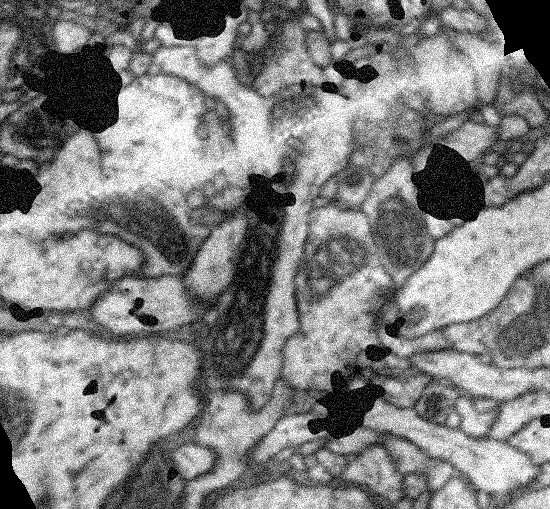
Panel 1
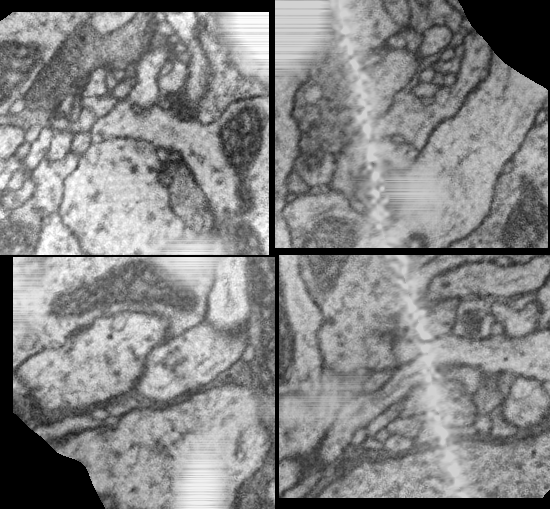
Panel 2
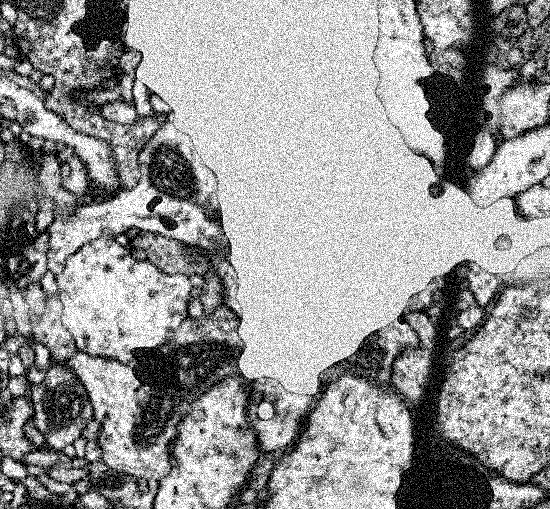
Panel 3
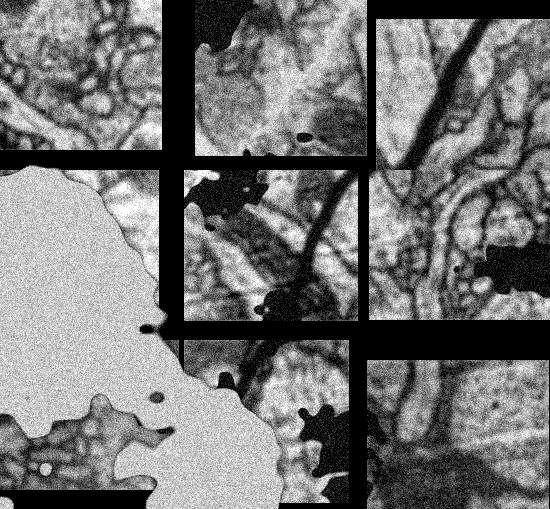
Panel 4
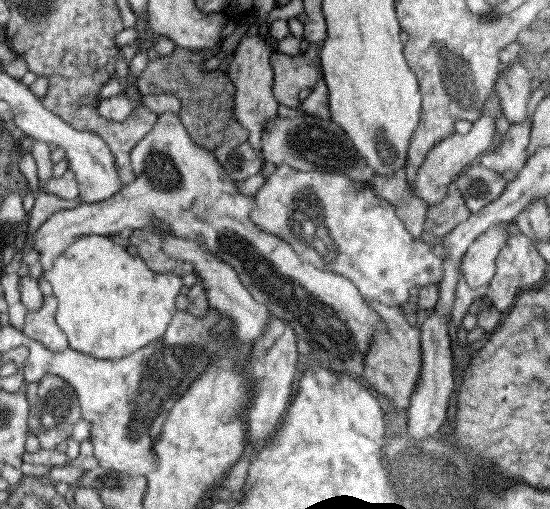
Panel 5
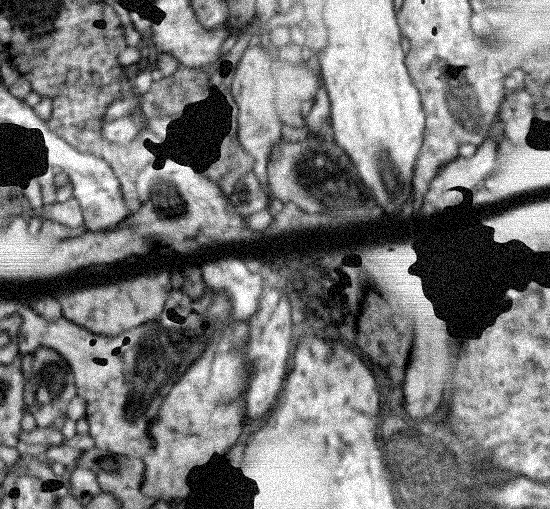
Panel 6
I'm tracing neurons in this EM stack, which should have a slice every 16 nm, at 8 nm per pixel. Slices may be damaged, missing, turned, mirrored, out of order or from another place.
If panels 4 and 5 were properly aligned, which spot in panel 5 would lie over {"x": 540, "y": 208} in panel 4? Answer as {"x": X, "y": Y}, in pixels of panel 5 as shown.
{"x": 549, "y": 245}

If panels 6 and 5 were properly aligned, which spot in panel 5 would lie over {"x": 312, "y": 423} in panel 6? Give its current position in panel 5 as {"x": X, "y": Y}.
{"x": 316, "y": 446}

